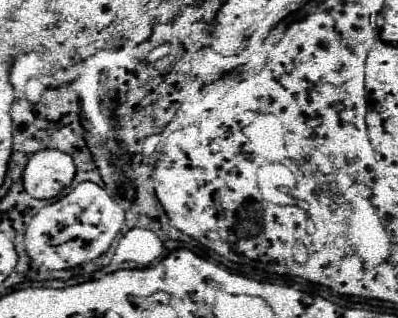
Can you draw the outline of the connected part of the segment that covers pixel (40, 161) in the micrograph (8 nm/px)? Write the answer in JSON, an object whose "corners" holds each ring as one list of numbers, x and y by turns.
{"corners":[[39,150,23,170,23,184,33,198,53,198,73,182,73,176,71,156,59,150]]}

